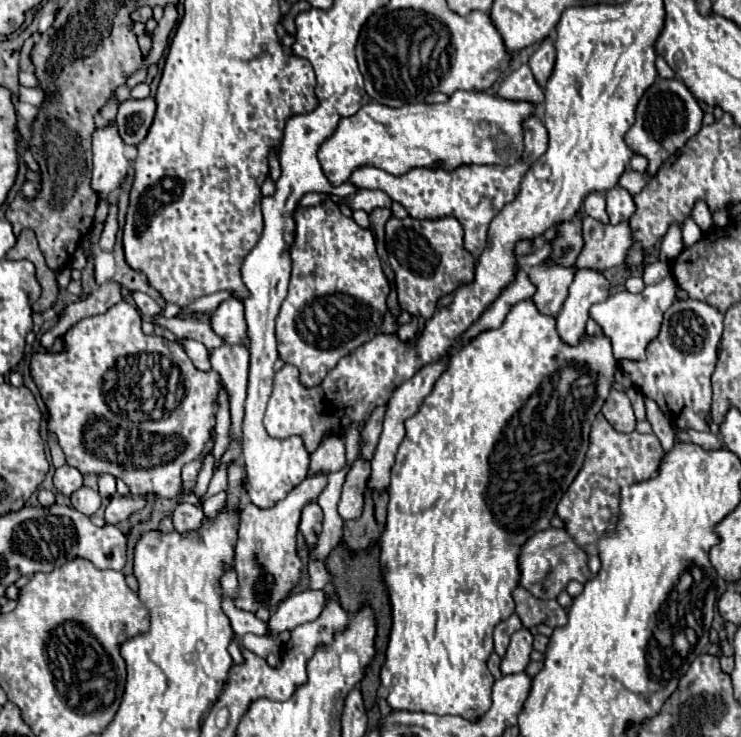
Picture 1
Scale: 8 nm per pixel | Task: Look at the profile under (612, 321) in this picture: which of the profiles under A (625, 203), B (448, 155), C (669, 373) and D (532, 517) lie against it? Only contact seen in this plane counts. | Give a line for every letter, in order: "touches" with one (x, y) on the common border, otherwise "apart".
A: apart
B: apart
C: touches (651, 339)
D: touches (610, 347)

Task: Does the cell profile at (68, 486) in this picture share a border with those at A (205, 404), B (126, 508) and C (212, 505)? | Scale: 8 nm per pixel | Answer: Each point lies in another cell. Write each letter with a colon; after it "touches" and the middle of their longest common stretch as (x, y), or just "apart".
A: touches (75, 468)
B: apart
C: apart

